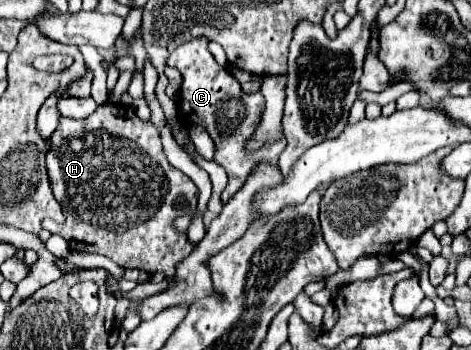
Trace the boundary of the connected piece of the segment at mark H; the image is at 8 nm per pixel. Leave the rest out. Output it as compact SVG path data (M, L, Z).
M105 102L89 118L61 118L49 138L47 172L53 196L67 218L59 228L59 236L67 240L69 250L97 252L123 268L139 268L149 274L161 270L165 276L175 274L175 266L193 252L195 244L187 240L187 234L179 234L173 222L197 208L197 186L189 176L169 164L157 128L141 120L133 106Z

